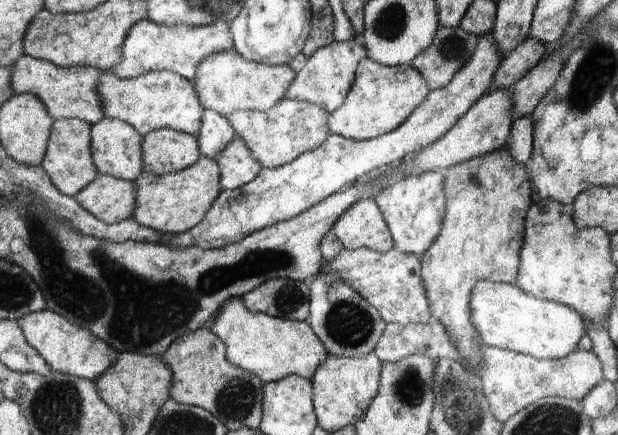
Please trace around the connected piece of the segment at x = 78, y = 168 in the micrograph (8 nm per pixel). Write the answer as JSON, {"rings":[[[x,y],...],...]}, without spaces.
{"rings":[[[57,119],[52,125],[47,143],[46,159],[41,166],[47,170],[54,184],[68,196],[82,192],[99,176],[91,149],[91,125],[80,119]]]}

